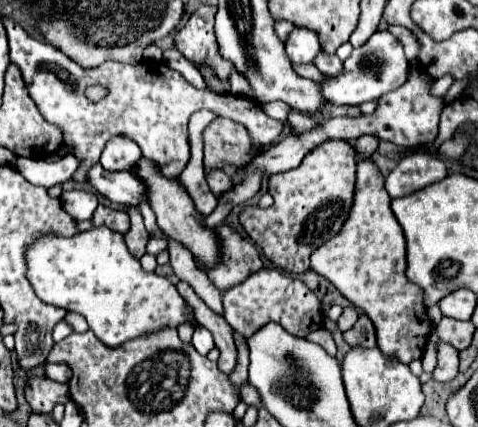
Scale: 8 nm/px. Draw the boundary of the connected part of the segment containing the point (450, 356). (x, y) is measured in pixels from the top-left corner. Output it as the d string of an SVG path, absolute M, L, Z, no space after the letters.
M440 342L436 358L438 364L434 368L434 380L450 382L458 374L458 350L454 346L448 346L446 342Z

